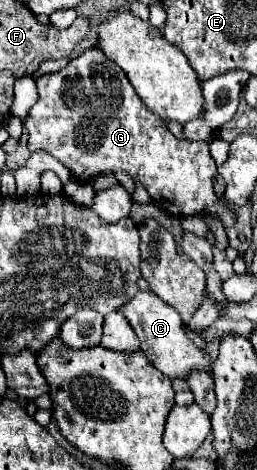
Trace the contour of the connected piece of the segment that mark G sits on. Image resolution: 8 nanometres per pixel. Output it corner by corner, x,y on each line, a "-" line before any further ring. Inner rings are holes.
97,47
87,49
87,51
81,53
79,57
71,59
71,63
69,63
65,69
37,77
37,89
39,89
39,101
31,107
31,111
29,111
27,119
25,119
25,127
27,127
27,131
29,131
29,151
47,151
47,153
53,155
55,159
59,159
59,161
71,171
71,175
73,175
75,179
79,179
79,181
89,181
89,179
93,179
93,177
97,177
97,175
115,173
115,171
119,171
119,169
121,169
121,171
127,171
133,179
139,179
139,181
143,183
143,187
147,189
147,193
151,195
151,199
153,199
163,211
167,211
169,215
173,215
173,217
215,215
217,219
225,221
225,223
223,223
225,229
231,229
231,227
235,225
235,221
237,221
237,209
231,207
231,205
227,205
227,203
215,193
215,189
213,189
213,177
215,177
217,171
215,171
215,161
213,161
213,157
209,155
209,143
207,143
207,141
181,141
181,139
177,139
177,137
165,127
167,121
163,121
163,117
155,117
155,113
151,113
151,111
143,105
143,101
139,101
139,95
135,93
131,81
127,81
127,75
123,73
123,69
119,69
119,65
115,65
113,61
109,61
109,59
103,55
101,49
97,49

